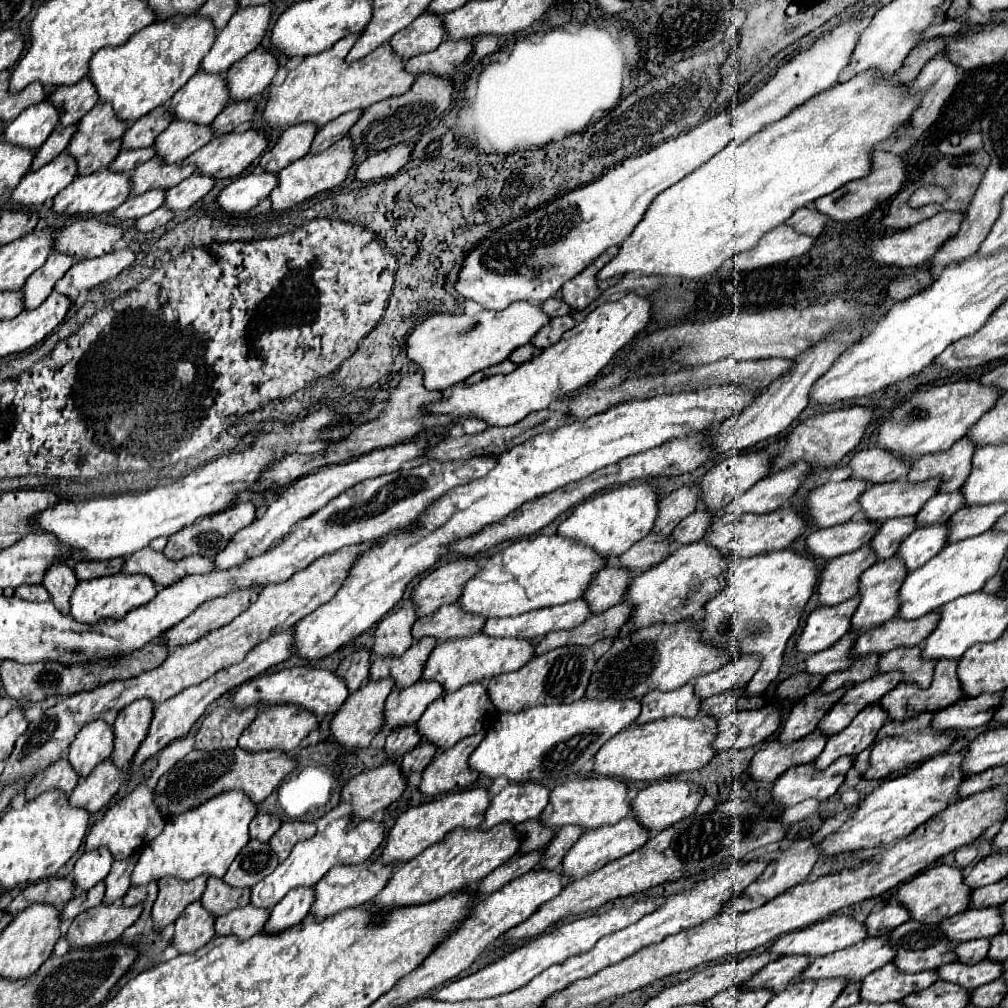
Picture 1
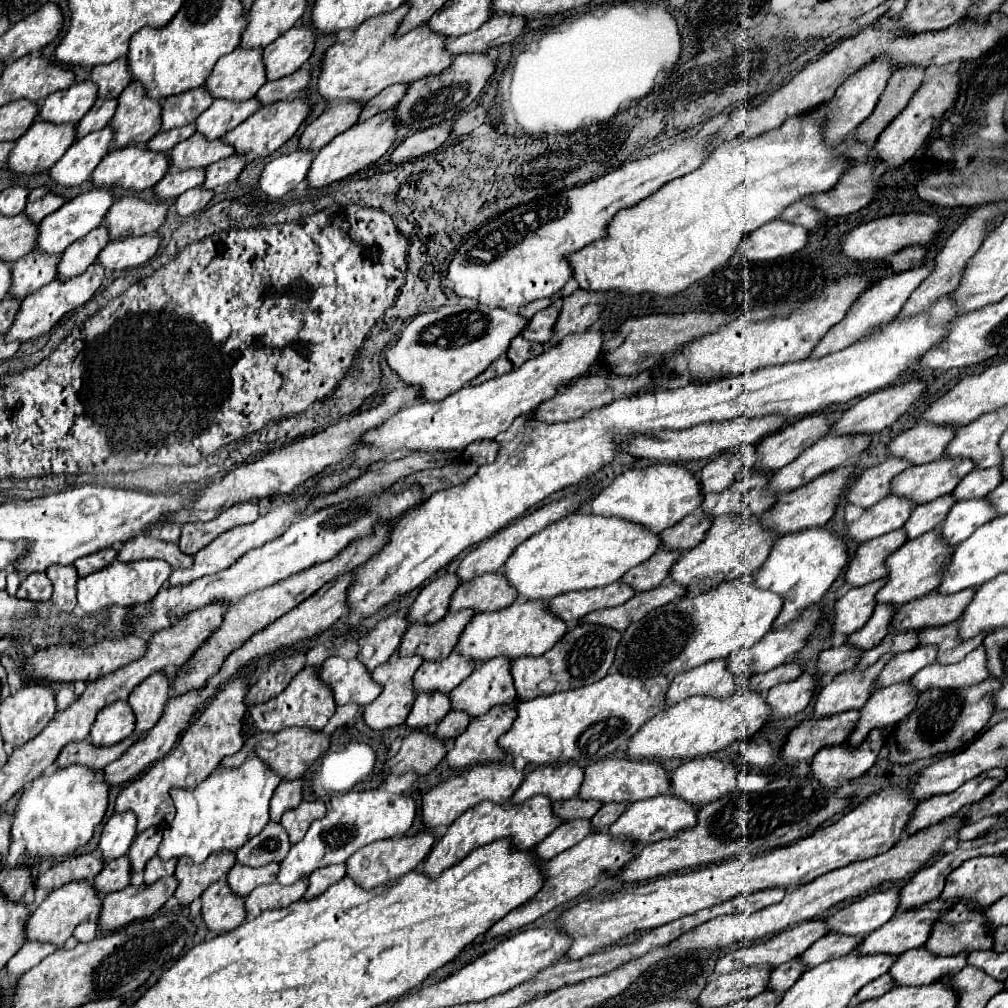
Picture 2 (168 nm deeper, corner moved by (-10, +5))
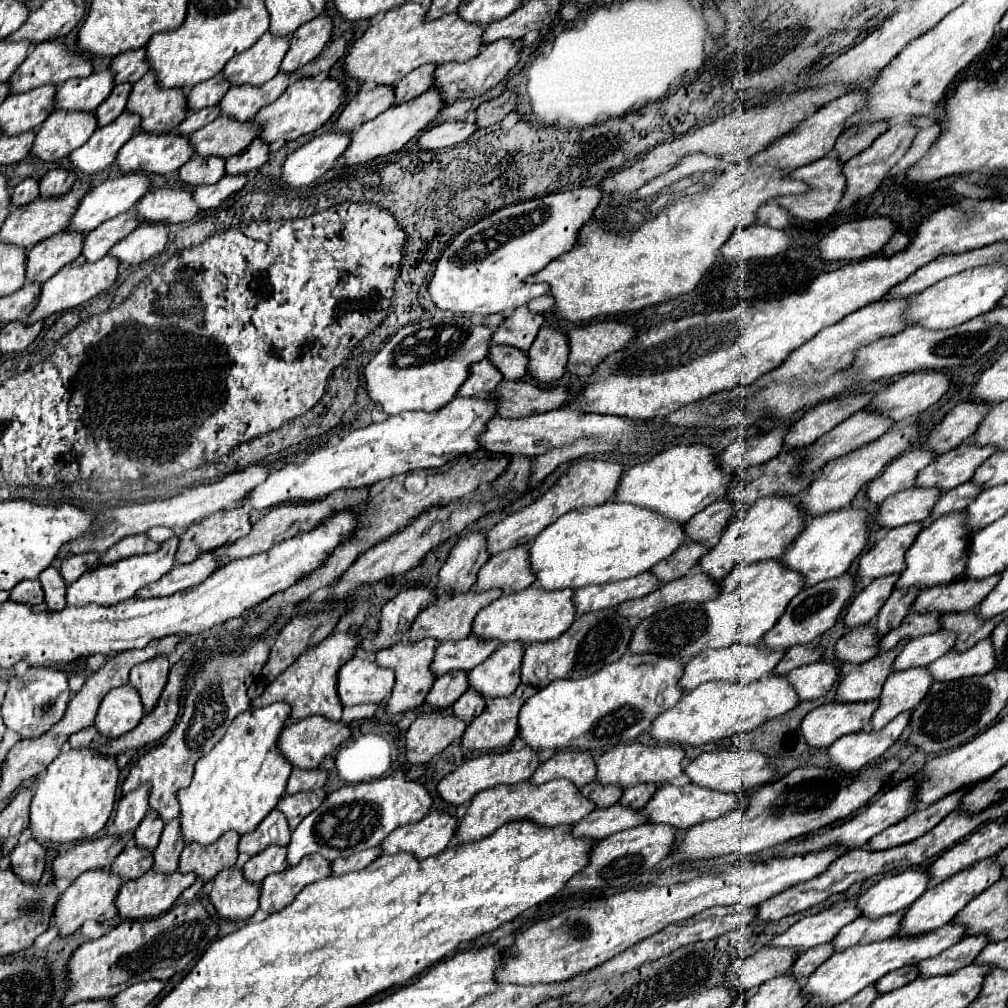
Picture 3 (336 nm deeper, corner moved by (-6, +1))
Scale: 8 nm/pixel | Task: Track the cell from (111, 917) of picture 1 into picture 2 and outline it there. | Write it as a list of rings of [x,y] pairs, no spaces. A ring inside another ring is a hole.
[[[167,876],[151,886],[127,886],[125,890],[103,896],[97,926],[105,932],[115,932],[135,920],[151,918],[175,892],[177,880]]]

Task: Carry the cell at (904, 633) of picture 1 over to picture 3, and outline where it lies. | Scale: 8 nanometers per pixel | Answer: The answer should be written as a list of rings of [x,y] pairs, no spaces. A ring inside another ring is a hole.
[[[999,574],[983,580],[973,580],[973,578],[961,578],[953,580],[951,584],[935,586],[935,588],[925,588],[919,592],[913,610],[915,612],[965,612],[973,610],[981,604],[981,600],[997,586]]]

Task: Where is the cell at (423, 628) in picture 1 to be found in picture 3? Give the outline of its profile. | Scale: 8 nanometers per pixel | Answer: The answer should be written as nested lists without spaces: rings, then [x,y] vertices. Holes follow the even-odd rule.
[[[521,544],[503,550],[489,558],[489,562],[479,570],[475,590],[483,592],[489,588],[501,588],[503,592],[517,592],[529,588],[535,582],[535,574],[529,564],[529,544]]]

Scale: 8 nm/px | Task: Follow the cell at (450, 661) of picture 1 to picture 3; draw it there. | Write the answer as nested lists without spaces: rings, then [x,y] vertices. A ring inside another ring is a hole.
[[[529,586],[521,592],[503,594],[477,614],[473,622],[473,634],[479,634],[483,638],[497,638],[501,642],[519,640],[525,644],[559,638],[575,620],[573,594],[573,588],[543,590],[539,586]]]

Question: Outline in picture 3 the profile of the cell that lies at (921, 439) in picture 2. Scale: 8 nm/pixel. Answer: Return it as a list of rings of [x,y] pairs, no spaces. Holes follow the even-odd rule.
[[[961,402],[957,404],[943,422],[931,432],[927,440],[927,448],[931,448],[937,454],[943,454],[947,450],[957,448],[961,442],[973,436],[975,428],[987,416],[987,410],[991,410],[991,404],[983,402]]]

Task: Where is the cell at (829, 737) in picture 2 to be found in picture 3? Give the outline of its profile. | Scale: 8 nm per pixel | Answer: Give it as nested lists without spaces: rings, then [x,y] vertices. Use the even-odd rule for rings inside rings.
[[[835,700],[817,706],[803,718],[801,724],[803,736],[807,744],[813,748],[827,748],[845,734],[859,732],[861,728],[867,730],[877,706],[879,700],[859,702],[859,704],[843,704]]]

